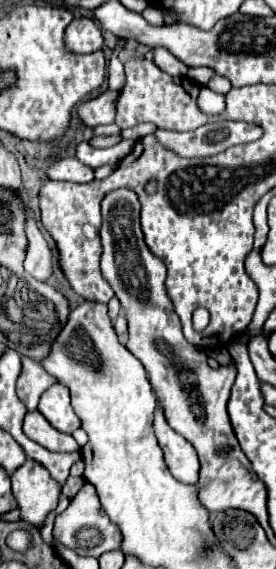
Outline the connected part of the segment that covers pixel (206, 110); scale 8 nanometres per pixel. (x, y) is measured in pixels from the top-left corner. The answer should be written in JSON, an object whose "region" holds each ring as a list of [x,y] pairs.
{"region":[[[201,88],[201,94],[197,98],[197,106],[203,114],[207,116],[217,116],[217,114],[223,114],[225,112],[225,96],[223,94],[217,94],[209,88]]]}

